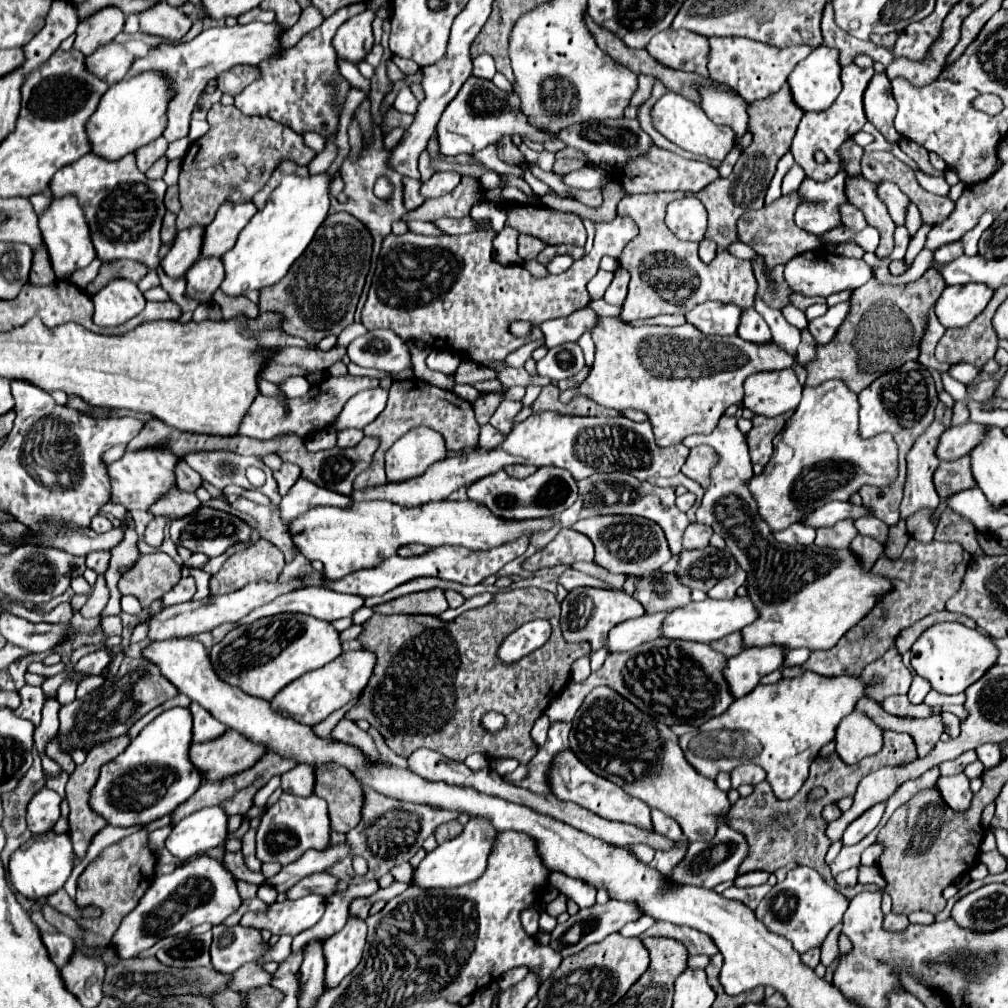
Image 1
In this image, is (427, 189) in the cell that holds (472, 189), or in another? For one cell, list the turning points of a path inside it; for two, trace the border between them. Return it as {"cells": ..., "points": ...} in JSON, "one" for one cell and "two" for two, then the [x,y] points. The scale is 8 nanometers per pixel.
{"cells":"two","points":[[427,199],[439,198],[452,192],[452,190],[454,190],[454,188],[456,188],[456,186],[458,186],[458,184],[461,182],[461,175]]}

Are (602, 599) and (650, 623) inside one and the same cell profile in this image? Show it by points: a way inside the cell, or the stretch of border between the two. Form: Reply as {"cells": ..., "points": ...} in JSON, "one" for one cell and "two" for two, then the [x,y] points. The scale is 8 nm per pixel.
{"cells":"two","points":[[607,647],[607,635],[614,626],[626,620],[639,618],[645,613]]}

